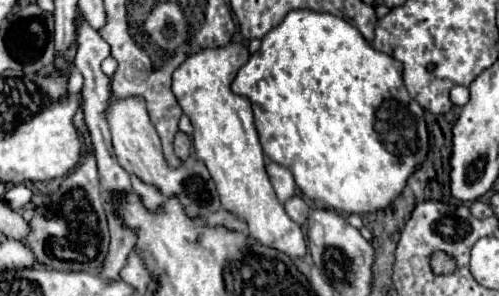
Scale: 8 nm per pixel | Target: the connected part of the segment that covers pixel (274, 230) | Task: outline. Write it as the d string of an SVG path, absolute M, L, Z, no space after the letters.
M241 42L201 48L187 56L187 60L173 72L173 94L195 128L193 146L197 158L203 160L215 180L223 208L249 224L251 238L265 246L273 246L291 258L303 256L307 252L303 232L275 198L275 190L267 176L265 154L255 130L251 102L245 96L231 92L231 80L247 60L249 50Z

